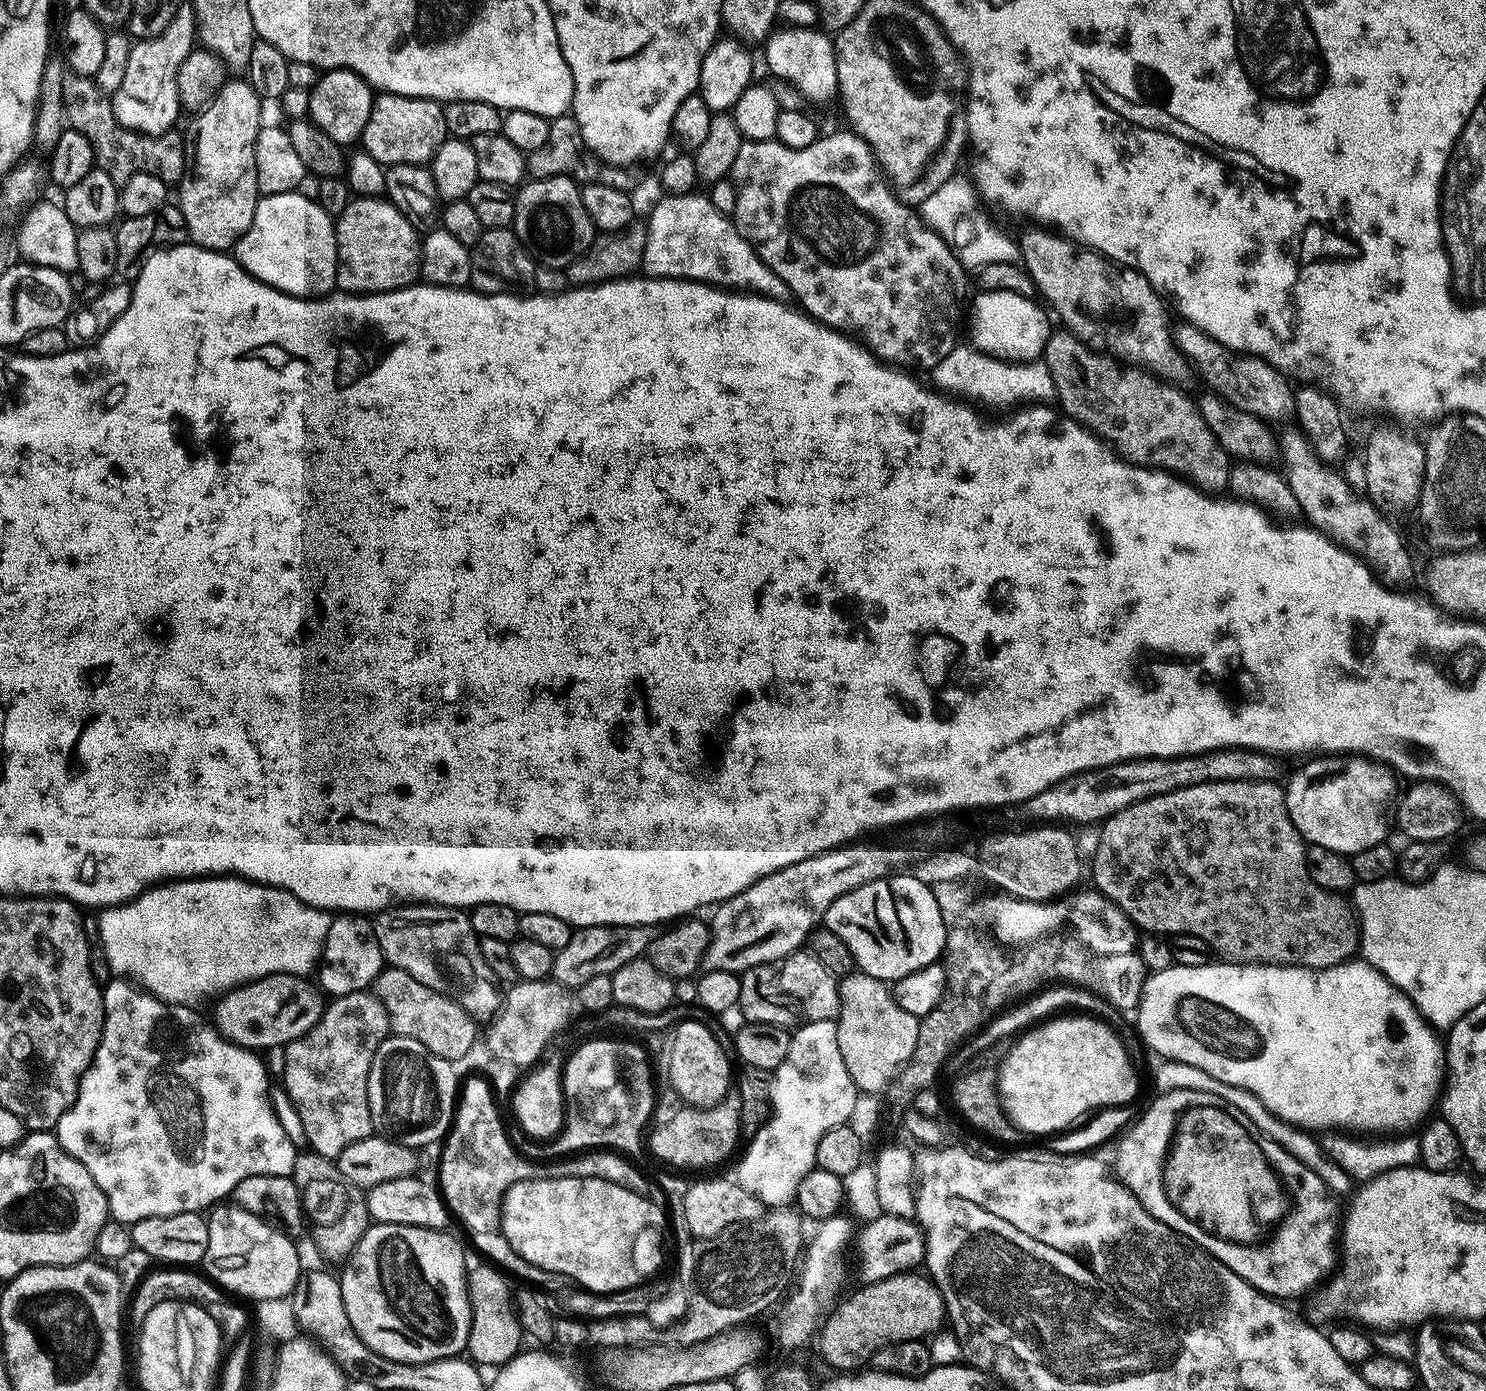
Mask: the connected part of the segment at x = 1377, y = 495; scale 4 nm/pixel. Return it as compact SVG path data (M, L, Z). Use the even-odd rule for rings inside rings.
M1399 423L1380 424L1368 436L1368 445L1362 449L1364 465L1366 466L1366 486L1363 491L1367 499L1371 500L1377 508L1387 510L1387 508L1404 508L1407 504L1415 505L1420 498L1420 487L1424 481L1424 446L1418 439L1415 440L1408 431Z

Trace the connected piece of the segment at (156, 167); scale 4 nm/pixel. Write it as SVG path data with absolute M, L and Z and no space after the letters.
M65 75L61 82L61 94L63 96L64 115L67 123L74 130L86 136L90 142L90 146L94 150L98 166L103 172L110 174L110 178L117 186L124 184L126 178L130 178L139 172L163 176L165 184L169 186L179 185L180 181L184 179L184 173L186 171L186 140L183 140L179 136L179 131L163 132L161 136L151 137L143 136L141 132L132 132L129 128L123 128L116 121L109 97L98 90L95 79L90 76Z

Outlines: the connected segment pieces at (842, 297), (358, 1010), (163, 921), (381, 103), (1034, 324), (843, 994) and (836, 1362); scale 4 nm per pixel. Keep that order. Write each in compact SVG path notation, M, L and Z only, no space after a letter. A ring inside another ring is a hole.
M851 130L836 132L833 136L821 135L802 150L782 146L774 138L744 140L738 150L738 158L734 158L730 179L736 185L736 209L730 214L736 228L742 234L742 238L750 242L758 258L762 258L762 262L770 266L770 270L778 274L782 282L786 282L786 286L792 291L795 303L812 319L827 324L829 328L843 330L848 334L859 334L863 343L871 348L877 357L904 370L917 370L916 368L930 370L938 362L942 362L942 358L946 358L946 354L950 354L950 350L956 347L958 343L956 327L960 324L960 307L963 306L964 295L968 292L969 273L960 264L960 259L954 255L949 244L924 223L924 217L919 211L913 205L904 203L889 187L885 173L876 163L872 147L861 136Z
M365 990L335 997L311 1030L283 1049L282 1087L302 1120L307 1147L325 1161L335 1161L350 1142L373 1135L368 1101L370 1066L378 1046L389 1035L386 1006Z
M193 878L191 880L178 880L172 883L164 882L159 886L136 896L126 904L117 904L115 908L105 908L100 916L100 940L99 947L104 949L108 965L117 977L127 978L135 982L143 991L151 992L160 1000L168 1004L199 1005L203 996L215 997L223 994L229 988L239 988L250 980L260 980L263 976L269 976L275 972L289 972L295 976L307 977L308 971L313 971L314 965L324 955L324 943L326 934L330 930L333 917L323 908L311 908L304 904L292 892L283 892L280 888L269 888L267 884L258 884L243 878Z
M380 92L372 101L370 118L364 127L363 151L382 165L427 165L442 142L449 139L444 117L444 104L417 96L399 96L393 92Z
M1006 289L977 291L976 301L972 304L971 347L979 352L997 356L1003 360L1027 362L1044 355L1044 347L1050 335L1048 328L1049 313L1036 305L1035 299Z
M853 970L838 985L840 1014L835 1022L842 1062L861 1093L883 1093L914 1054L921 1021L899 1005L885 981L870 978L865 972Z
M910 1271L882 1278L873 1284L861 1283L857 1292L850 1293L844 1301L841 1299L835 1305L837 1308L827 1313L814 1345L820 1351L821 1358L830 1367L836 1368L832 1370L848 1374L863 1369L878 1350L907 1340L924 1340L945 1327L942 1294L927 1275L916 1275L920 1274Z

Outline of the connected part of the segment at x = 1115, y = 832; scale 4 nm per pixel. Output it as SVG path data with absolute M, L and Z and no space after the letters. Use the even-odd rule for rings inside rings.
M1232 780L1232 781L1206 781L1204 784L1188 784L1183 788L1176 788L1172 792L1160 793L1154 797L1148 797L1142 802L1126 806L1126 810L1122 810L1118 814L1114 814L1111 818L1103 821L1099 825L1098 831L1100 831L1100 837L1096 840L1096 853L1092 856L1092 880L1094 888L1097 892L1100 892L1106 898L1116 904L1129 917L1132 923L1141 933L1144 934L1163 934L1162 932L1168 932L1167 934L1179 934L1185 932L1191 936L1197 936L1202 938L1202 942L1208 944L1209 949L1213 953L1216 952L1221 961L1231 962L1234 964L1295 964L1297 968L1329 968L1335 964L1342 964L1346 960L1353 959L1357 955L1360 947L1360 930L1358 927L1358 921L1354 915L1354 908L1351 903L1341 893L1331 892L1325 888L1319 888L1310 878L1308 873L1308 861L1306 859L1306 841L1303 836L1300 835L1300 831L1294 826L1294 822L1288 817L1288 811L1286 810L1286 802L1284 801L1284 788L1279 783L1271 780Z

